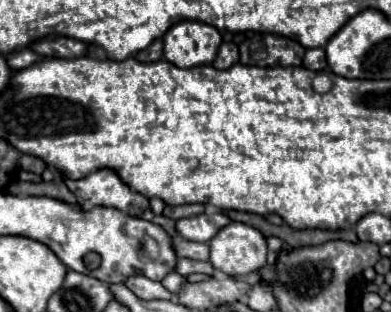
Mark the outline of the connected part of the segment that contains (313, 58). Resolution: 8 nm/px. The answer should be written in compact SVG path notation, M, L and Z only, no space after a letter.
M311 48L305 52L305 58L303 58L303 66L309 68L309 70L315 70L315 72L321 72L327 68L327 60L325 60L325 50L323 48Z

